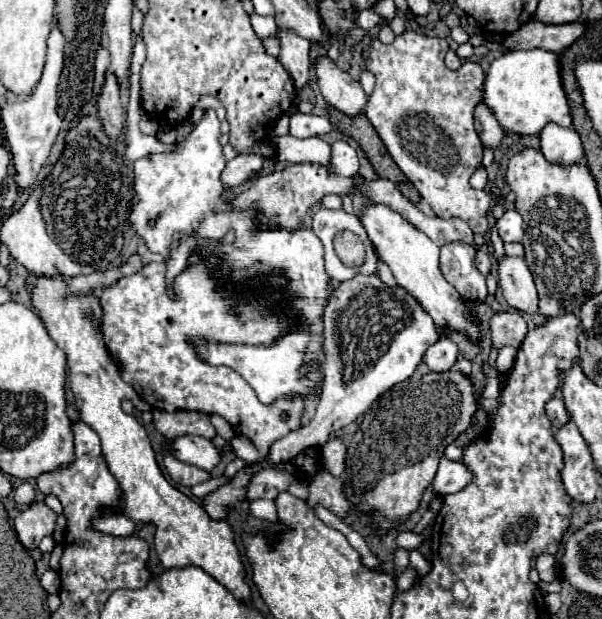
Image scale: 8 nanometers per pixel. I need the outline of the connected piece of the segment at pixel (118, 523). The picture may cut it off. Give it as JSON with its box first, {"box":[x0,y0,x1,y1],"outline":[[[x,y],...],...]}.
{"box":[92,514,134,538],"outline":[[[110,514],[104,518],[92,518],[92,528],[96,532],[104,532],[110,536],[118,536],[118,538],[126,538],[134,532],[134,522],[130,518],[126,518],[124,514]]]}

